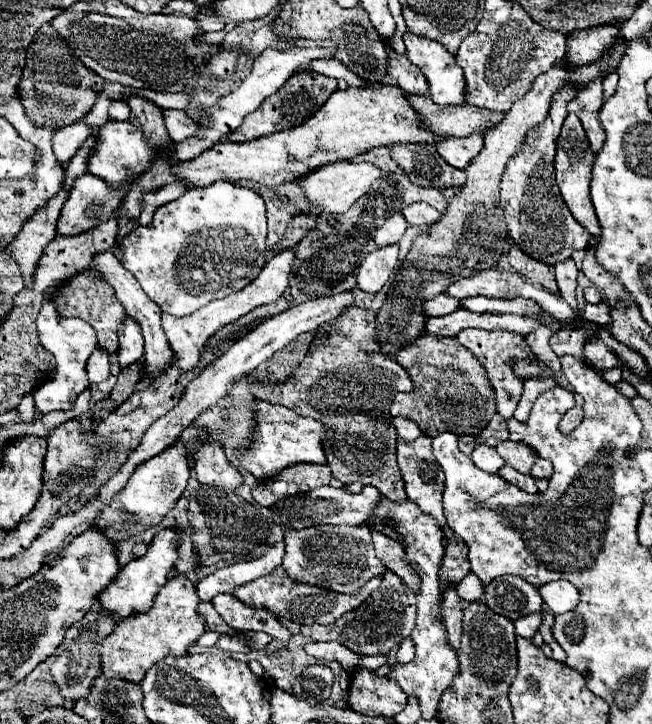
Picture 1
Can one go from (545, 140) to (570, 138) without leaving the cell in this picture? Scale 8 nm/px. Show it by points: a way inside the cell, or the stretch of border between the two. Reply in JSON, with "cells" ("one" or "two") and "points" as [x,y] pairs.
{"cells":"two","points":[[568,112],[558,138],[554,168],[556,182],[561,195],[571,215],[575,218]]}

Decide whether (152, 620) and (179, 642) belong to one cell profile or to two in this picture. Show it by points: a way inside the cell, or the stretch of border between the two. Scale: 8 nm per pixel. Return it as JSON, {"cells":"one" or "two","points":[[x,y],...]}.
{"cells":"one","points":[[168,631]]}

